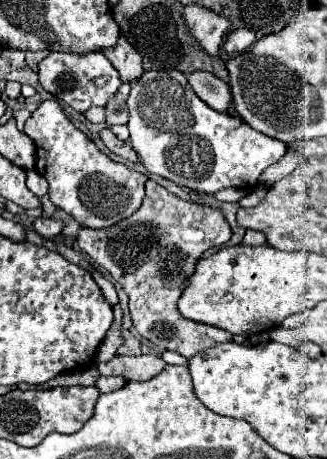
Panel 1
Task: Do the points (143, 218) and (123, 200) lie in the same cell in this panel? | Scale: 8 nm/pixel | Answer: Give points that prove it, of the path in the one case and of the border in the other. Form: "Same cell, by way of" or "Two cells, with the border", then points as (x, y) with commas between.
Two cells, with the border (81, 227), (102, 230), (103, 228), (116, 226), (119, 222), (133, 216), (142, 206), (148, 179)

